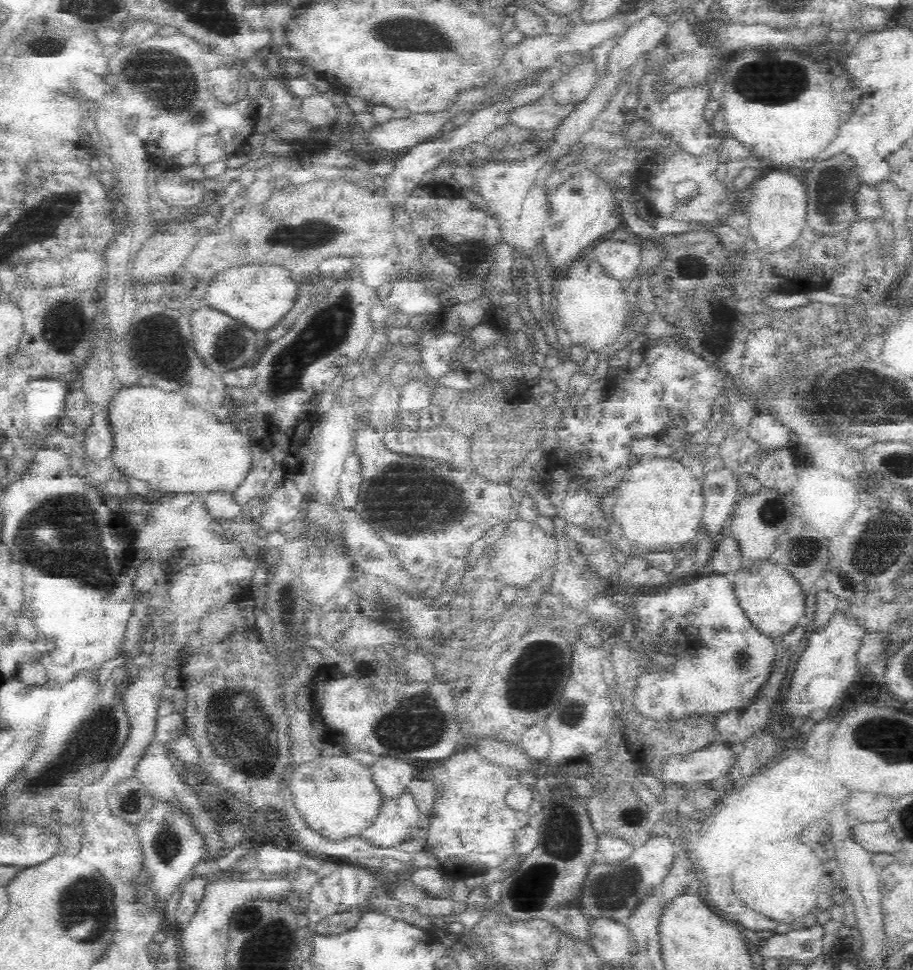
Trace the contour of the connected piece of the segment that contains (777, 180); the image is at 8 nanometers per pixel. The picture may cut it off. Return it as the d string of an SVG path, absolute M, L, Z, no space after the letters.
M770 172L764 178L760 178L752 192L750 192L750 206L748 206L748 218L750 218L750 228L746 233L746 238L750 242L750 236L754 244L760 250L766 250L773 255L774 252L784 252L790 248L804 231L806 226L806 194L802 190L802 182L790 174L784 172Z

